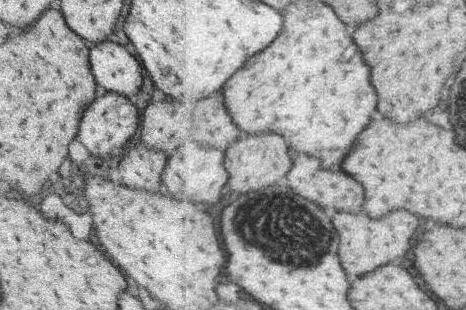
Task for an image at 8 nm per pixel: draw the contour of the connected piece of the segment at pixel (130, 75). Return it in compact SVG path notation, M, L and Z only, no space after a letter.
M103 40L90 48L90 64L98 86L129 97L142 86L142 66L120 44Z

